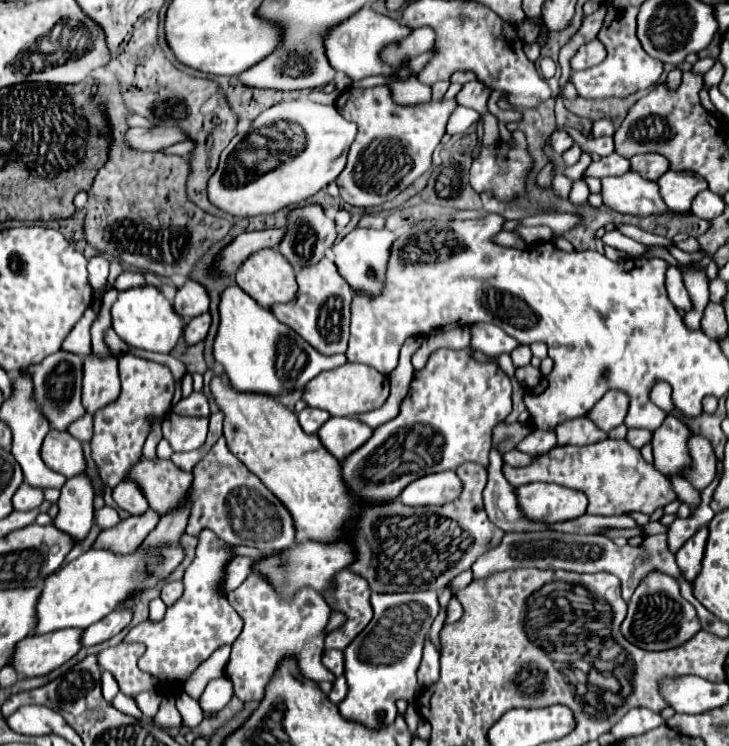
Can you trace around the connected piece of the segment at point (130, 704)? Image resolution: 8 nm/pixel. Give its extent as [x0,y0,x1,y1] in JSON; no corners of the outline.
[111,692,142,719]

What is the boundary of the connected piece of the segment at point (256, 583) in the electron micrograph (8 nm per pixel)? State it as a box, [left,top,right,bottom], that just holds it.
[225,573,335,701]

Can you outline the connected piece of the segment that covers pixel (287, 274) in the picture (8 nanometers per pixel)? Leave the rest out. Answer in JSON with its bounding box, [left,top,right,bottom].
[235,247,297,309]

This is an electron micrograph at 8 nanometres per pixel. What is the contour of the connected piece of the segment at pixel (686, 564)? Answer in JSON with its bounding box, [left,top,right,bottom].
[677,527,709,581]

